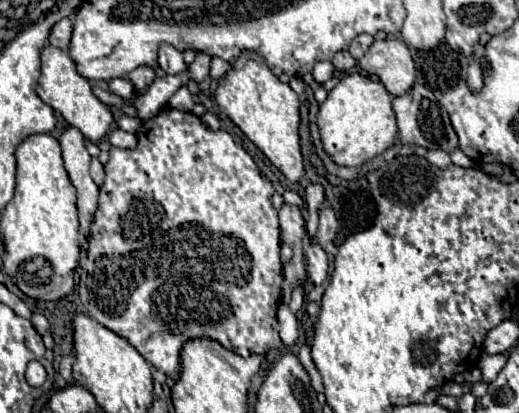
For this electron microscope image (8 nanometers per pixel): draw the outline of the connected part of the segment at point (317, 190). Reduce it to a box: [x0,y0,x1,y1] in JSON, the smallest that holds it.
[305,183,325,241]

